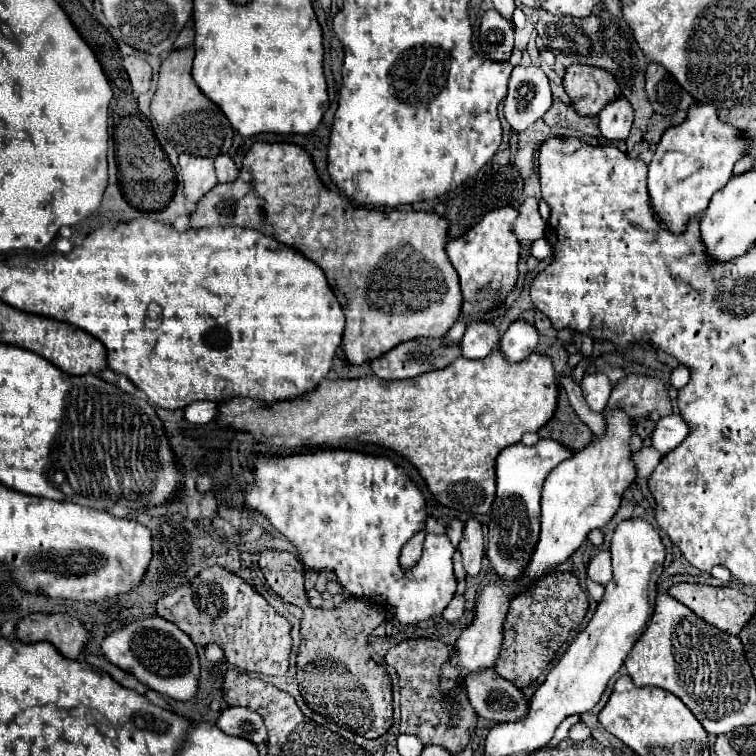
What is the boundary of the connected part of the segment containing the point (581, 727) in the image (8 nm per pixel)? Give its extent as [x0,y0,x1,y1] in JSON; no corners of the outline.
[569,721,591,743]

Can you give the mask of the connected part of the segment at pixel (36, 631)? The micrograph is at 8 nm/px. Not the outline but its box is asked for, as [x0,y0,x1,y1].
[15,613,91,659]

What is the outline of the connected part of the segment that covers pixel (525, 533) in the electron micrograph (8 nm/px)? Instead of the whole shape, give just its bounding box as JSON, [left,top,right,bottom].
[487,439,573,579]

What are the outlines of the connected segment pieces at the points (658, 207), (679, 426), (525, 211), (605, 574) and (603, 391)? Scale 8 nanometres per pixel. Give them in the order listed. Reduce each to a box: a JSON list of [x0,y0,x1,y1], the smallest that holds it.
[[649,105,747,235],[653,413,689,455],[513,197,545,251],[587,549,613,585],[581,373,613,413]]

